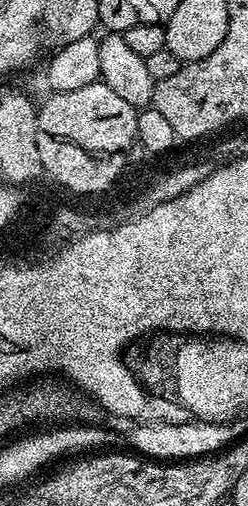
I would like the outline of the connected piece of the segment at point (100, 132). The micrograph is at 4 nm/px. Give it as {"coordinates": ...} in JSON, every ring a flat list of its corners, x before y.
{"coordinates":[[104,82,47,97,38,108,38,119,42,122,40,128,54,132,54,136,70,136,70,140,78,140,78,144,86,144,86,148,122,148,122,144,131,147,138,139,136,122,139,109,128,106,128,102,124,102,124,98]]}

